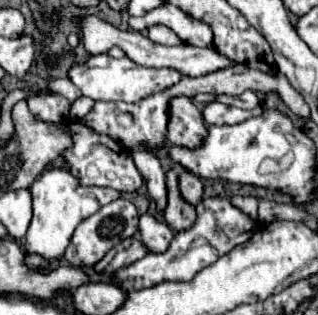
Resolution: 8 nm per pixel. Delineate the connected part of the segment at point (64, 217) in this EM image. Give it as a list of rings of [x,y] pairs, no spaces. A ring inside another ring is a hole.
[[[50,168],[30,186],[34,198],[34,218],[26,234],[26,252],[38,254],[42,258],[58,258],[64,254],[76,226],[90,214],[98,212],[112,200],[122,198],[122,192],[114,188],[82,186],[80,180],[68,168]]]

